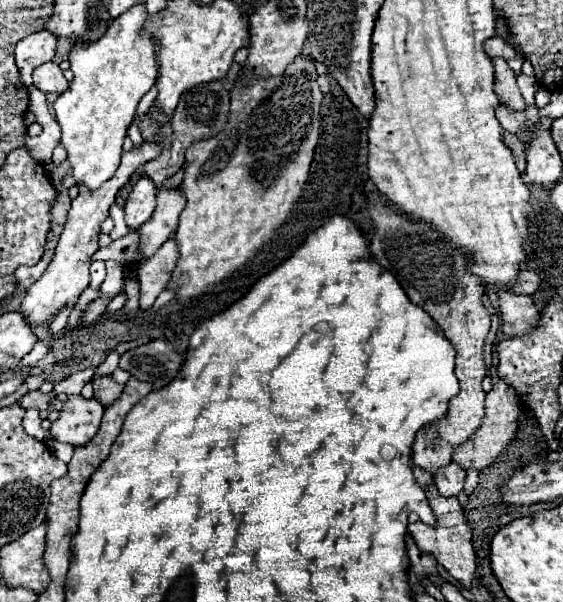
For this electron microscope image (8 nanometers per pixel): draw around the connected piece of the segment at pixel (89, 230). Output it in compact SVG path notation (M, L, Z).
M142 141L138 147L134 145L130 151L122 153L122 161L120 167L116 169L116 173L112 175L112 179L104 181L98 189L88 191L88 189L80 189L78 197L72 201L72 207L66 215L66 223L64 223L64 231L58 239L58 245L54 249L54 257L52 263L48 265L48 269L42 273L42 277L26 291L24 299L22 299L22 311L28 319L28 323L40 325L40 323L50 323L52 315L56 315L64 305L72 305L78 301L80 293L88 287L90 283L90 257L92 253L98 249L98 235L100 235L100 225L102 221L108 219L110 215L110 207L116 199L116 193L128 183L128 179L132 177L134 171L138 171L144 163L156 159L160 155L160 141Z

